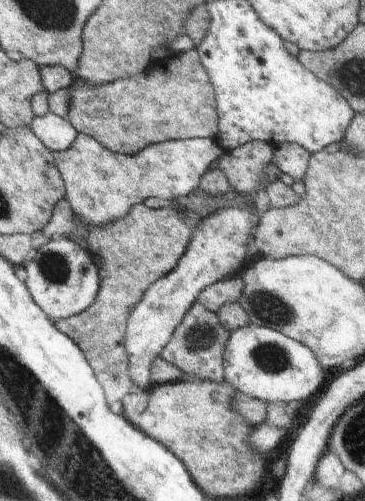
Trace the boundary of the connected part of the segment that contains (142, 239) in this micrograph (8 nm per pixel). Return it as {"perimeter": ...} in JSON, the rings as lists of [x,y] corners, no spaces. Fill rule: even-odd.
{"perimeter":[[[63,198],[54,205],[51,219],[42,231],[49,239],[56,233],[84,237],[87,250],[99,269],[100,290],[94,303],[83,313],[60,319],[54,325],[82,349],[104,390],[108,405],[121,401],[132,391],[138,391],[129,373],[125,346],[127,321],[148,287],[178,265],[192,239],[193,225],[186,223],[177,211],[184,212],[186,219],[196,219],[198,215],[182,209],[182,204],[175,200],[171,202],[171,207],[164,205],[159,209],[149,209],[144,203],[134,205],[123,218],[85,231],[74,224],[76,215]]]}

